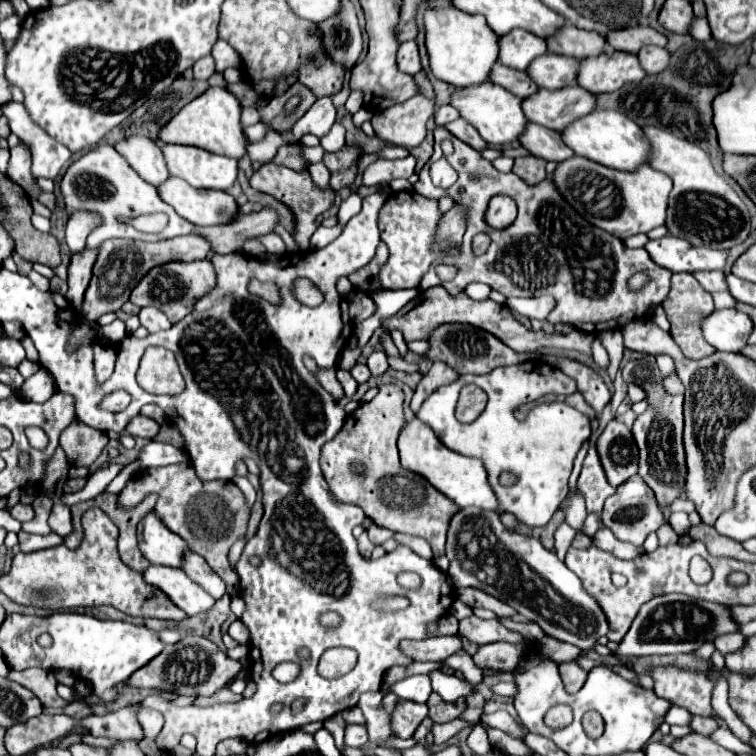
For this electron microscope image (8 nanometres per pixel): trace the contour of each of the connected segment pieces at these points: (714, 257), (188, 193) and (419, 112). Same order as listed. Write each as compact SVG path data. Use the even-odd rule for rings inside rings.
M664 236L646 244L650 258L670 272L698 272L698 270L724 270L726 252L712 248L696 248L684 238Z
M168 178L156 190L166 204L196 226L228 224L238 214L234 198L222 190L196 190L180 178Z
M418 94L406 102L376 112L370 122L374 126L374 132L382 140L388 140L396 146L412 148L424 140L426 122L434 116L434 112L434 100L428 100L426 96Z

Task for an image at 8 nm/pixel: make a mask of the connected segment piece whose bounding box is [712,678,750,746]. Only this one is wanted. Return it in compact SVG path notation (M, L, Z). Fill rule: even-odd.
M724 678L716 680L716 688L712 692L712 706L718 712L718 716L724 720L724 724L734 732L734 736L738 736L744 744L750 746L750 730L736 718L736 714L728 704L728 682Z

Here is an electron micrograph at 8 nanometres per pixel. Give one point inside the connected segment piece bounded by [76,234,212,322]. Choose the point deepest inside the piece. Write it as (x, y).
(119, 267)

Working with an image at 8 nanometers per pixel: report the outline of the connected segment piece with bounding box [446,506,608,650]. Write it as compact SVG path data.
M468 506L452 514L446 556L450 560L448 576L456 590L466 586L480 588L510 604L524 618L540 624L540 628L556 640L570 642L580 650L590 650L596 640L608 632L608 622L600 606L596 606L592 596L584 594L580 578L576 578L576 574L572 574L564 562L536 538L508 530L494 510Z

